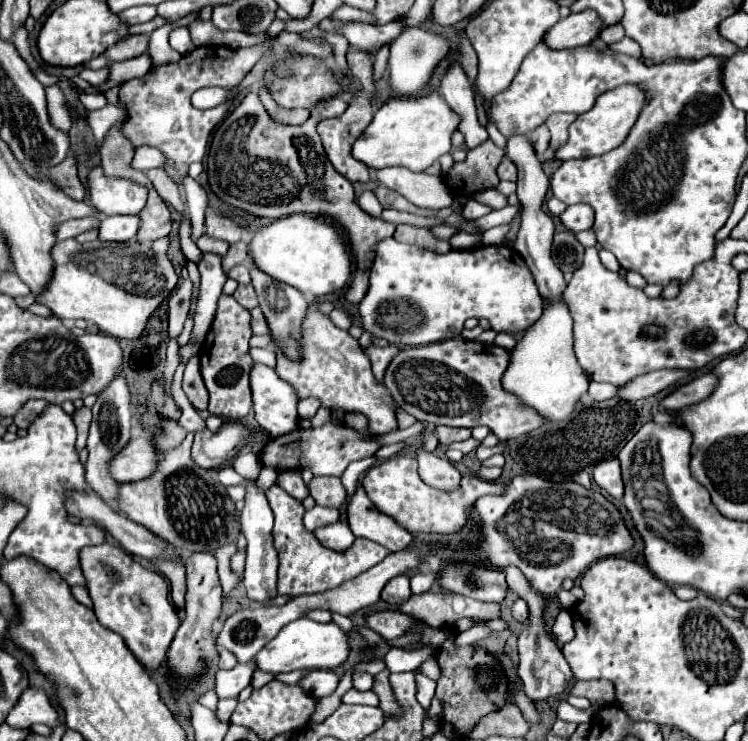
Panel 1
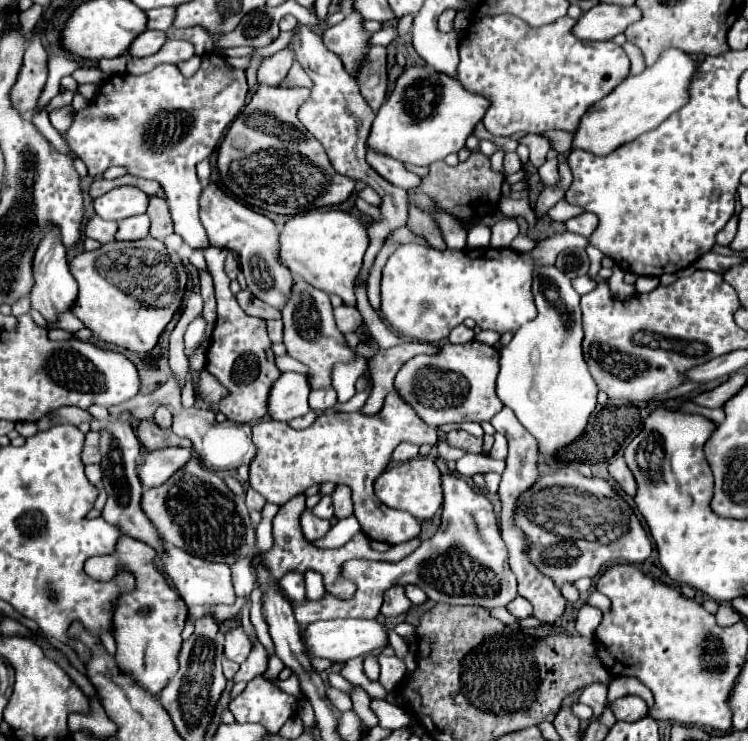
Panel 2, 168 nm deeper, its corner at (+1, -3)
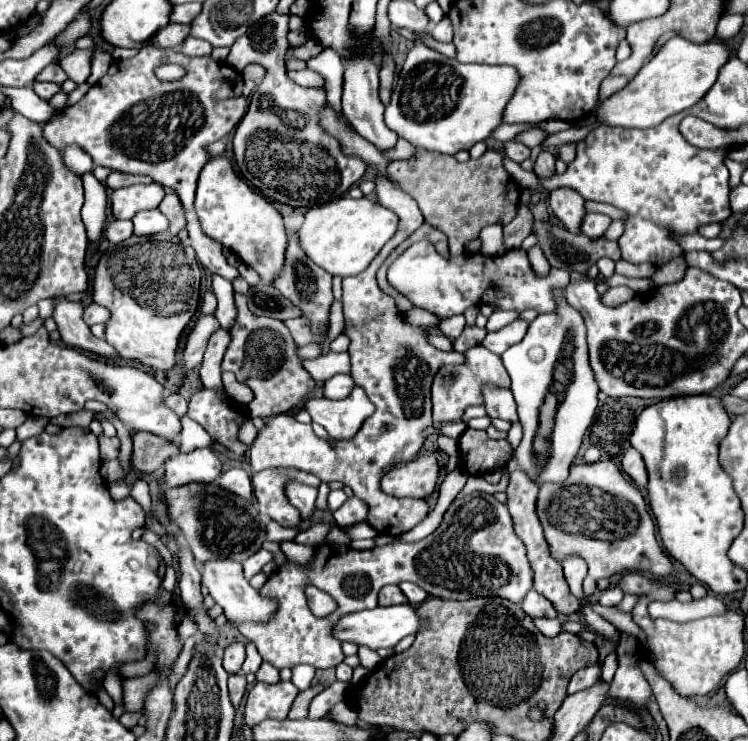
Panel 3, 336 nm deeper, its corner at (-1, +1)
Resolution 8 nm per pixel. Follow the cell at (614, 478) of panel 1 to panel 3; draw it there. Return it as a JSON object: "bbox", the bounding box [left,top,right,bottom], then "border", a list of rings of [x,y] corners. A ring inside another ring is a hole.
{"bbox":[622,448,648,488],"border":[[[630,448],[630,450],[624,454],[624,458],[622,458],[622,470],[624,470],[640,488],[644,488],[644,486],[648,484],[648,472],[646,472],[644,460],[642,460],[642,456],[640,456],[634,448]]]}

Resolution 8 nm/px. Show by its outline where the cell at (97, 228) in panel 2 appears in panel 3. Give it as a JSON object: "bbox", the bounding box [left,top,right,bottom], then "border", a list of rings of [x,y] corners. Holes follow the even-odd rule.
{"bbox":[104,220,134,244],"border":[[[114,220],[114,222],[108,222],[106,230],[104,230],[104,236],[118,244],[118,242],[124,242],[126,238],[130,238],[134,232],[134,224],[130,220]]]}

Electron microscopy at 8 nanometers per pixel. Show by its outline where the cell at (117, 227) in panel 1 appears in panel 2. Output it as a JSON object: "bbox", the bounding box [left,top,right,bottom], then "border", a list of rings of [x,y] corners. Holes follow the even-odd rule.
{"bbox":[114,214,150,240],"border":[[[146,214],[130,216],[118,222],[118,230],[114,238],[116,240],[140,240],[140,238],[146,238],[148,228],[150,228],[150,218]]]}

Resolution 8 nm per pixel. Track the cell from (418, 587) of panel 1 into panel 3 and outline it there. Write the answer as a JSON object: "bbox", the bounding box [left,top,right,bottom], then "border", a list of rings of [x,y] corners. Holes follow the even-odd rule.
{"bbox":[400,582,428,604],"border":[[[402,582],[400,590],[408,598],[408,602],[412,602],[412,604],[420,604],[420,602],[424,602],[428,598],[428,594],[418,584],[412,584],[412,582]]]}

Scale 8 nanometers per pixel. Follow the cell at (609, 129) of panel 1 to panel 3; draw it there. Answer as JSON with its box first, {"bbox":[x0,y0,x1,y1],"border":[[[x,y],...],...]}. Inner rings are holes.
{"bbox":[598,36,732,128],"border":[[[682,36],[670,38],[662,50],[652,58],[652,62],[648,66],[644,66],[620,92],[612,94],[600,108],[598,108],[598,118],[602,120],[602,124],[608,126],[622,126],[622,128],[654,128],[658,126],[662,120],[666,120],[668,116],[674,116],[690,106],[694,106],[696,102],[700,102],[700,98],[704,98],[704,94],[714,86],[720,68],[730,60],[732,56],[732,48],[728,46],[728,42],[724,40],[710,40],[710,42],[688,42]]]}

